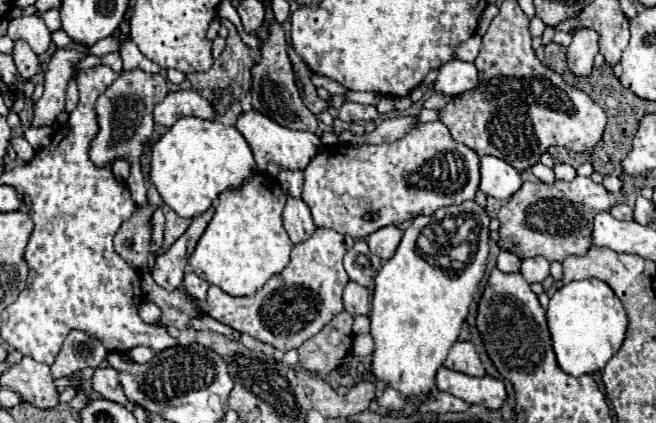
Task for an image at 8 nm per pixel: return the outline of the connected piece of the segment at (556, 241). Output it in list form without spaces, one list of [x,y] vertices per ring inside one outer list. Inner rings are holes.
[[[576,176],[572,182],[556,180],[552,186],[542,182],[524,182],[498,212],[500,248],[516,254],[518,258],[544,256],[548,262],[564,262],[564,258],[572,254],[584,256],[592,246],[594,216],[598,212],[610,212],[614,204],[614,194],[586,176]]]

